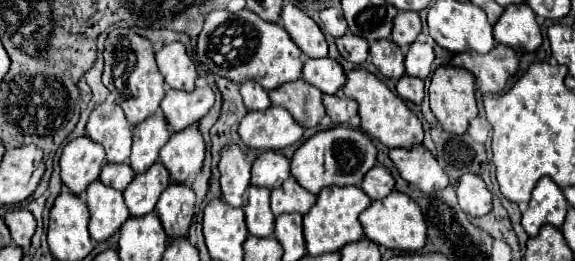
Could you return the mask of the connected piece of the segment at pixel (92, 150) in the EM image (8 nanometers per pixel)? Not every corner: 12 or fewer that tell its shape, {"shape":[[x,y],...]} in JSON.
{"shape":[[88,135],[66,143],[60,177],[84,195],[98,179],[106,153]]}

